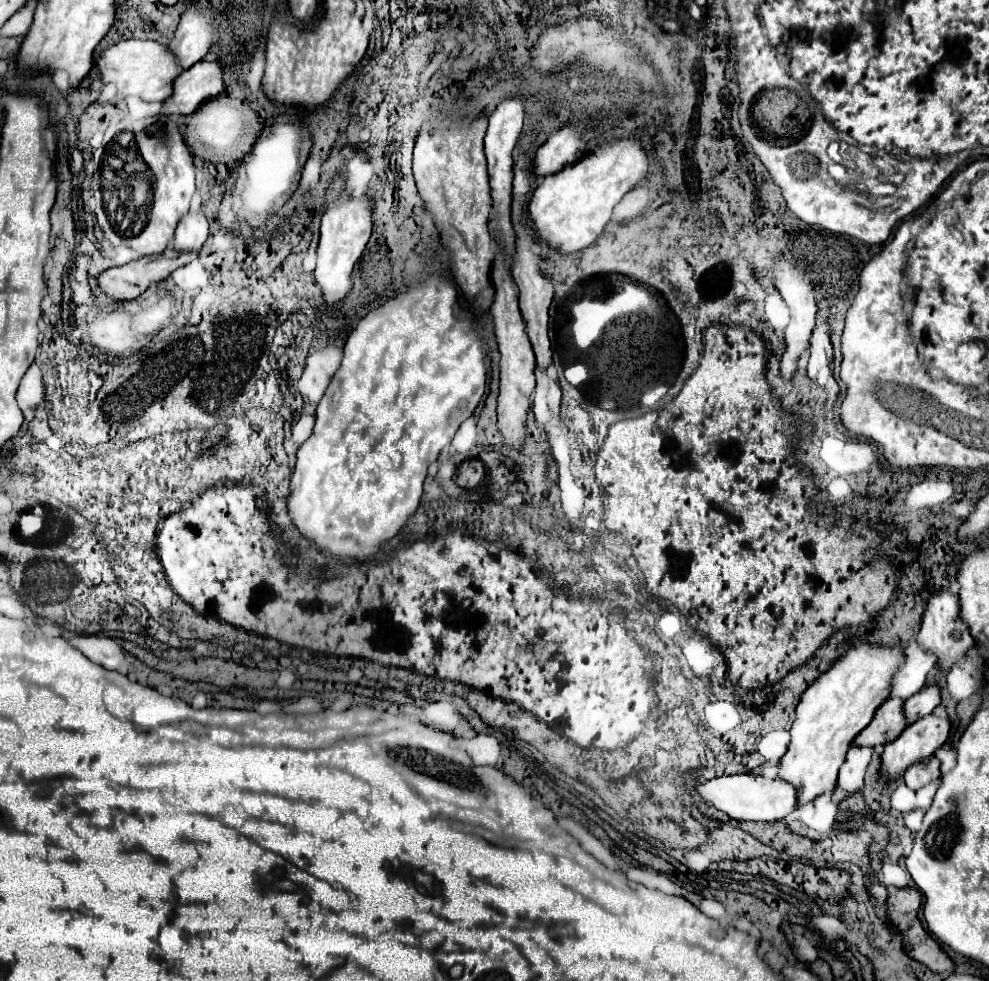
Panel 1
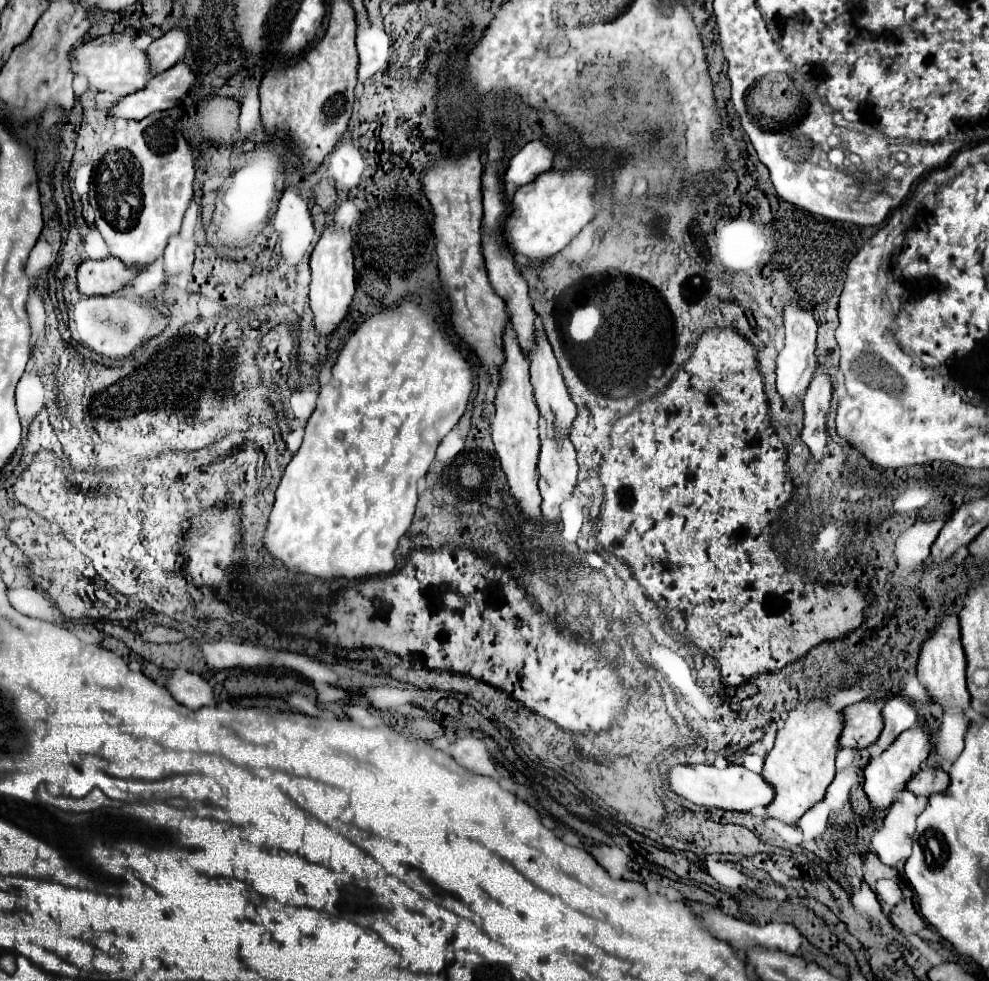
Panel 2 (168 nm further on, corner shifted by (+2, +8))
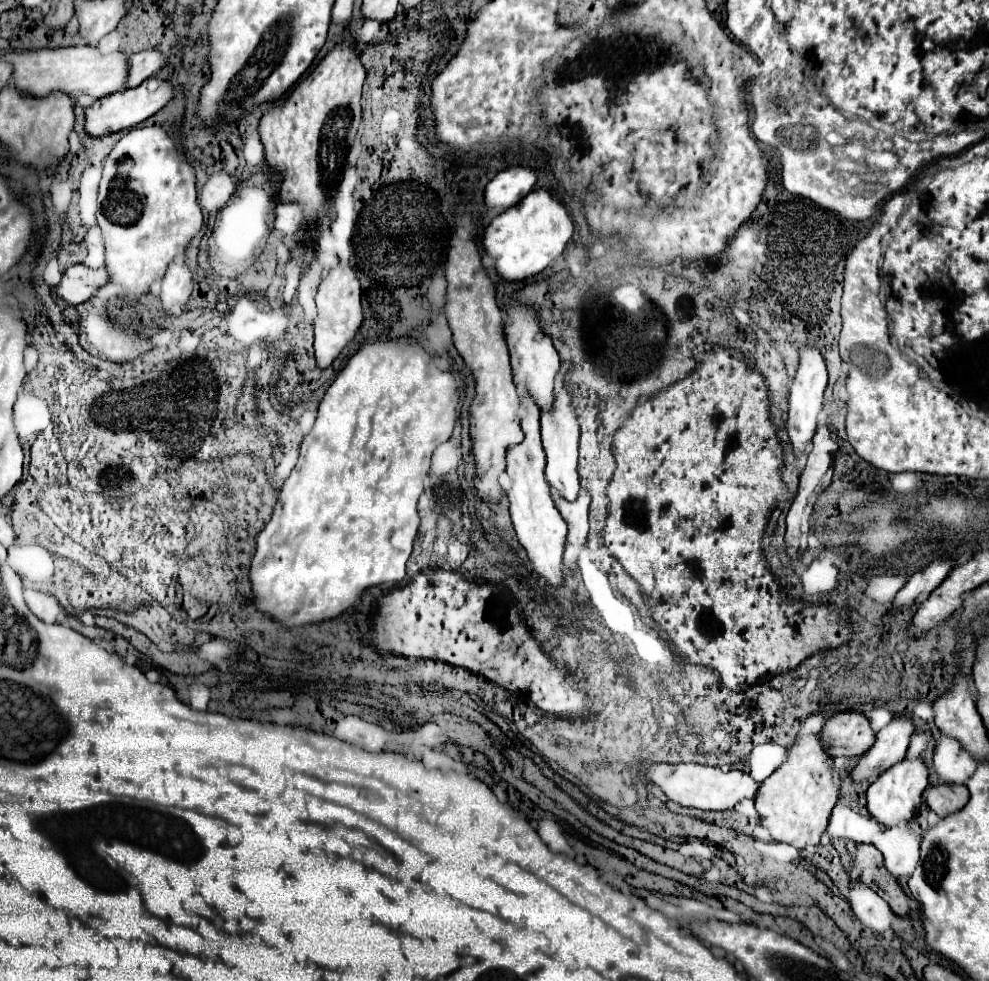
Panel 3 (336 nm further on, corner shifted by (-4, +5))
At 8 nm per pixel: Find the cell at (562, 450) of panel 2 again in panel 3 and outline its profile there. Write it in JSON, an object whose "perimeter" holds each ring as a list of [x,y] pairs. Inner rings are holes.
{"perimeter":[[[550,489],[550,495],[554,499],[556,509],[568,523],[568,535],[566,535],[566,559],[576,557],[580,547],[586,543],[588,535],[588,505],[590,505],[590,493],[580,491],[578,501],[568,503],[556,489]]]}

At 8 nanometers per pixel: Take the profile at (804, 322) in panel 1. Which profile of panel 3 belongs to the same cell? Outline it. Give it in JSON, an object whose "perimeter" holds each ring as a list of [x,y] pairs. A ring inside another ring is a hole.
{"perimeter":[[[806,343],[800,349],[800,365],[796,369],[796,375],[792,379],[790,385],[790,395],[788,395],[788,435],[792,441],[792,447],[798,455],[806,455],[808,451],[808,443],[814,437],[816,425],[818,425],[818,413],[822,409],[822,395],[828,383],[828,375],[826,375],[826,367],[824,367],[824,359],[820,355],[820,349],[812,343]]]}

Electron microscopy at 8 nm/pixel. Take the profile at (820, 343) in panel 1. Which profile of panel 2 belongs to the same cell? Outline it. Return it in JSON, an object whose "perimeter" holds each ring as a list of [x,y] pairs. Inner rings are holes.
{"perimeter":[[[818,366],[816,376],[804,396],[804,428],[802,428],[802,442],[810,448],[814,462],[822,460],[828,444],[826,408],[830,402],[830,394],[832,394],[832,384],[824,368]]]}

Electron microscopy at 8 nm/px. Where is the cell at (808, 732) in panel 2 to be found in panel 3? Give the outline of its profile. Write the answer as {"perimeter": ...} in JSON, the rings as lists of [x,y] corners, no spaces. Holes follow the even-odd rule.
{"perimeter":[[[804,735],[796,743],[790,745],[788,759],[760,785],[760,793],[756,799],[756,811],[760,813],[762,827],[770,831],[774,841],[790,843],[790,845],[796,845],[798,849],[820,843],[820,835],[828,825],[828,817],[830,817],[832,807],[838,801],[838,789],[840,789],[840,781],[834,779],[836,773],[828,761],[830,761],[830,755],[822,739],[818,739],[818,735]]]}

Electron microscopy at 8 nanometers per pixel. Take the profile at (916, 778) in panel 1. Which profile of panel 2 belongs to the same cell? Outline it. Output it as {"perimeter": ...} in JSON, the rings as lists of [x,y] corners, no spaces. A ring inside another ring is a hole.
{"perimeter":[[[922,768],[920,774],[916,774],[910,782],[908,782],[908,790],[914,792],[916,796],[930,796],[930,794],[938,794],[944,792],[950,786],[950,778],[942,768]]]}

